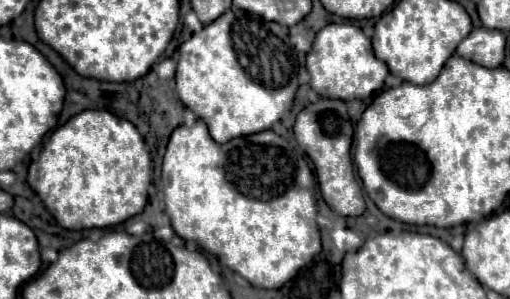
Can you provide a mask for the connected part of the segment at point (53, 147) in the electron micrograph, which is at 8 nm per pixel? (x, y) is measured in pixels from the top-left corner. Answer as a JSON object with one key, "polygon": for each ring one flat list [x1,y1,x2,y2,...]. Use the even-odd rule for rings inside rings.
{"polygon":[[85,110,49,136,39,160,29,166,27,182,63,228,115,226,143,212,151,184,151,156,131,122,107,110]]}

